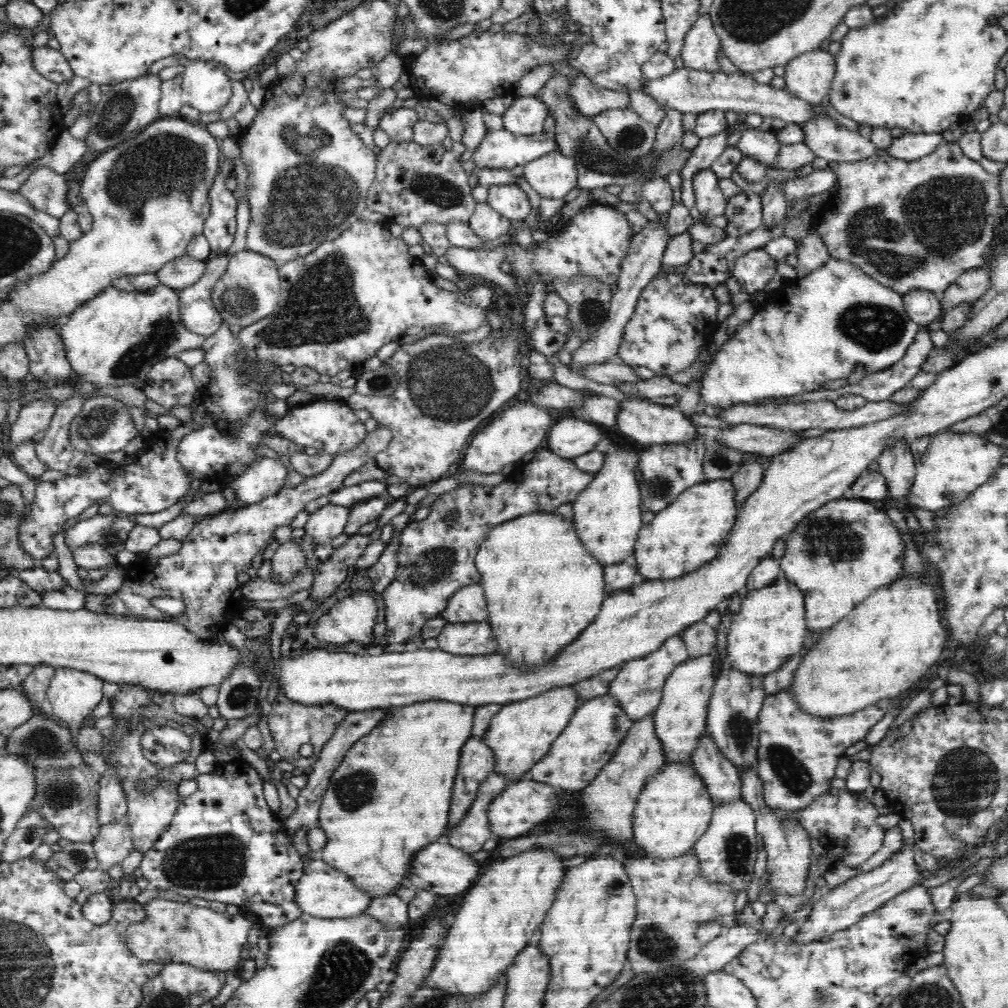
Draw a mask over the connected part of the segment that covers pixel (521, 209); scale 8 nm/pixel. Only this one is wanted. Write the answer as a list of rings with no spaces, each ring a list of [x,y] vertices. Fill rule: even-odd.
[[[516,184],[490,186],[487,203],[511,222],[524,221],[532,212],[528,195]]]

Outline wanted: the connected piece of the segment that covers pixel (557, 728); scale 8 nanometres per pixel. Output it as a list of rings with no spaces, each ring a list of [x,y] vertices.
[[[570,684],[503,705],[483,736],[484,744],[492,749],[495,758],[494,771],[512,782],[528,777],[529,770],[544,758],[544,754],[548,754],[552,742],[568,726],[580,704],[577,692]]]

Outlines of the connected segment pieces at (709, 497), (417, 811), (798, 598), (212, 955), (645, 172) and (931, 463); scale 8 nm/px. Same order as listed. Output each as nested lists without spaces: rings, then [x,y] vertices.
[[[705,480],[703,483],[687,488],[678,495],[676,500],[673,500],[672,504],[655,513],[650,524],[645,524],[640,528],[632,560],[637,565],[637,571],[645,580],[674,580],[674,578],[686,575],[690,570],[694,572],[700,566],[708,564],[715,558],[729,537],[737,520],[737,510],[735,490],[731,480]]]
[[[426,700],[426,702],[414,702],[410,706],[400,708],[390,707],[386,718],[383,718],[372,729],[372,732],[357,740],[352,745],[352,748],[347,750],[340,766],[331,776],[330,784],[324,793],[324,800],[322,800],[319,812],[319,823],[328,840],[326,846],[318,852],[316,858],[321,858],[328,866],[335,868],[338,872],[344,872],[344,875],[350,877],[350,880],[352,880],[356,887],[367,892],[372,899],[394,894],[396,892],[395,889],[398,889],[402,884],[408,887],[410,885],[409,877],[412,875],[412,860],[414,860],[416,852],[420,852],[424,846],[440,840],[440,836],[443,836],[447,830],[454,776],[456,776],[458,770],[461,748],[471,737],[475,710],[476,707],[474,706],[448,702],[446,700]]]
[[[780,570],[776,580],[764,588],[750,590],[741,602],[741,610],[733,616],[725,646],[724,666],[763,677],[780,668],[788,656],[804,648],[809,628],[806,620],[805,598],[802,591]]]
[[[153,898],[143,904],[145,919],[127,928],[127,946],[135,958],[146,962],[183,962],[202,970],[230,974],[239,972],[242,949],[248,932],[258,920],[246,919],[244,914],[231,915],[211,908],[163,898]]]
[[[566,70],[560,73],[552,80],[546,81],[545,85],[539,90],[537,96],[547,107],[555,120],[554,130],[556,133],[556,150],[564,156],[572,157],[576,161],[576,168],[579,172],[578,187],[586,188],[595,193],[597,188],[606,188],[612,184],[618,184],[621,187],[627,184],[644,181],[650,174],[654,176],[666,177],[671,171],[680,172],[691,151],[682,147],[681,144],[675,145],[672,152],[656,156],[651,152],[640,156],[640,158],[622,157],[612,147],[609,146],[607,139],[601,134],[598,125],[595,124],[593,117],[586,116],[574,105],[574,101],[568,97],[568,86],[570,86],[570,77]]]
[[[940,429],[931,436],[927,451],[916,464],[914,485],[904,502],[905,506],[920,507],[936,512],[966,500],[980,485],[985,484],[1000,466],[998,445],[982,439],[977,434],[960,435]]]

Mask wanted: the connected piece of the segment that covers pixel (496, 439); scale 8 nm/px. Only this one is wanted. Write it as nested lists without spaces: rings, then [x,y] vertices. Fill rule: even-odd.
[[[517,402],[471,438],[463,454],[460,471],[495,474],[502,471],[510,462],[521,463],[524,454],[534,452],[545,444],[548,431],[552,428],[550,418],[546,409],[540,409],[530,402]]]

